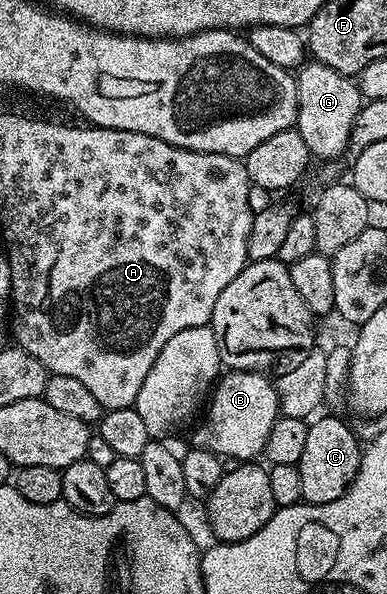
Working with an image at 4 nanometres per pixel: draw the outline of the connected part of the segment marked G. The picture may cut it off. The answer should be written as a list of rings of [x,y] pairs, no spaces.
[[[305,62],[295,73],[298,90],[298,114],[294,125],[309,153],[320,160],[332,160],[348,151],[348,139],[354,126],[354,118],[360,112],[362,97],[359,83],[353,77],[338,74],[330,66]]]

